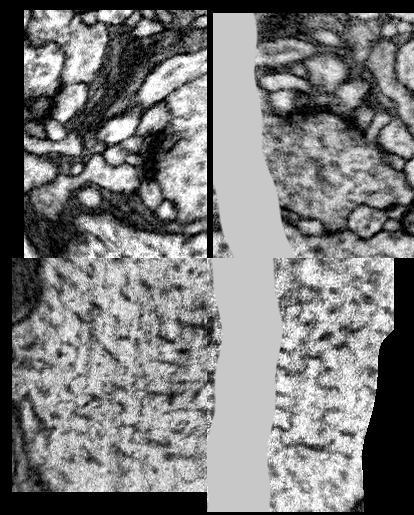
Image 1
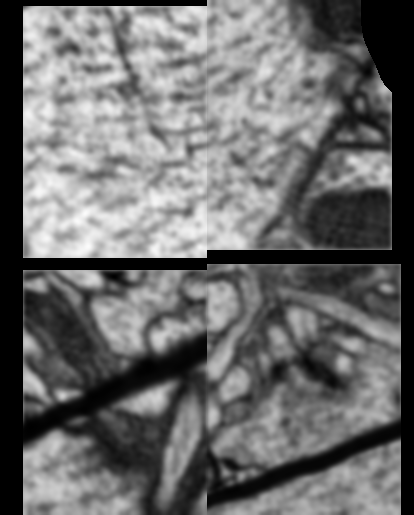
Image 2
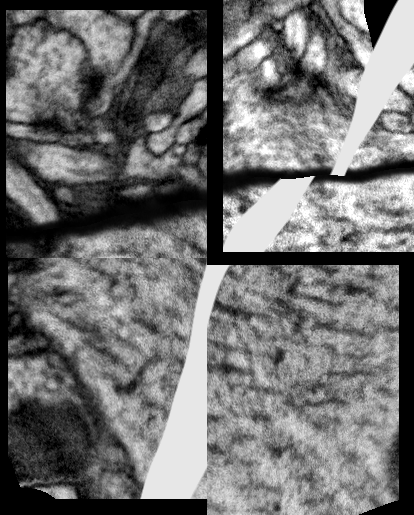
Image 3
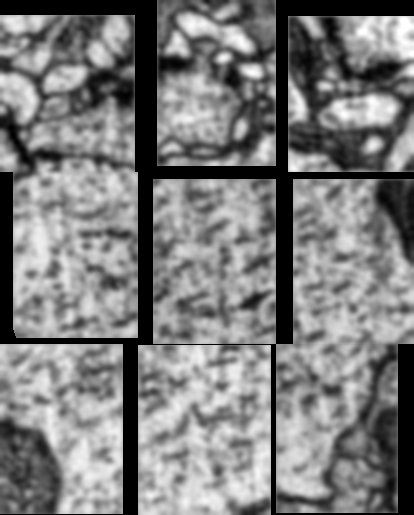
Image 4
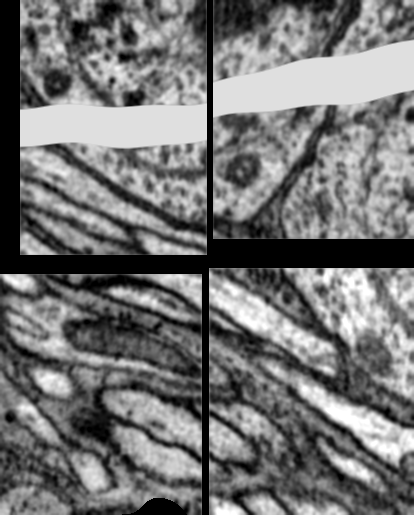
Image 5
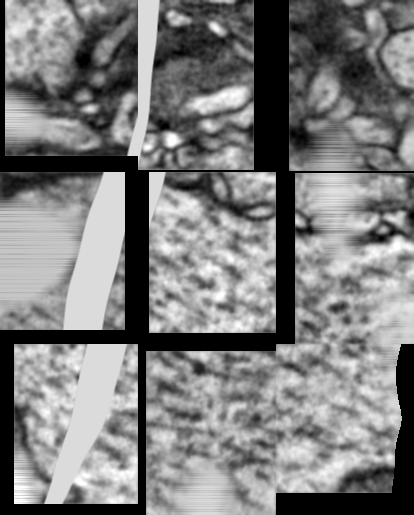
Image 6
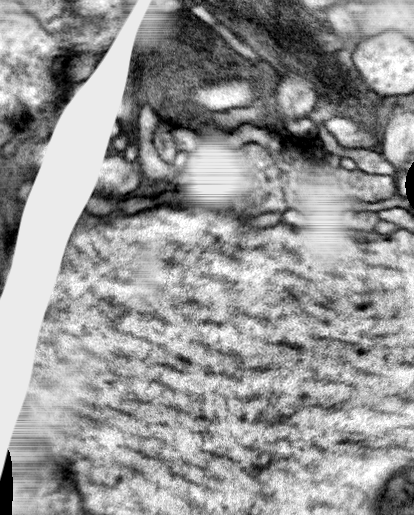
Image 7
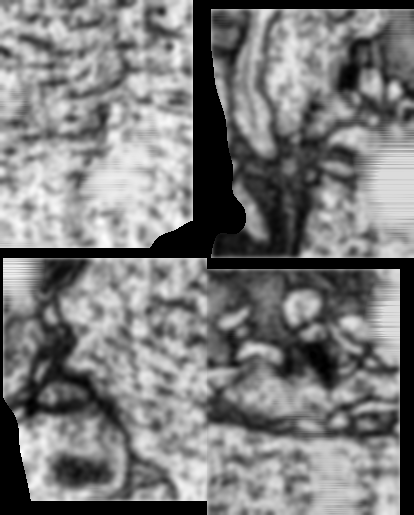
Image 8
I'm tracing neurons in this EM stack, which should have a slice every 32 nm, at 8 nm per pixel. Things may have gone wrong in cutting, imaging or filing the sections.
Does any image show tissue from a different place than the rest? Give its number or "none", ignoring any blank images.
5

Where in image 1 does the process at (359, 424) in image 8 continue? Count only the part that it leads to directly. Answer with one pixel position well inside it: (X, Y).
(366, 222)

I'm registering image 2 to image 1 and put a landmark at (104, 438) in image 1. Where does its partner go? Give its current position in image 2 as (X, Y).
(208, 185)

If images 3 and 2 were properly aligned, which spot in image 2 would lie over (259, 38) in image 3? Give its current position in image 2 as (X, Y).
(357, 334)

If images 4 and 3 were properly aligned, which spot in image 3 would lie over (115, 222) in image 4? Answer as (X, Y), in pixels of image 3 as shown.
(366, 220)

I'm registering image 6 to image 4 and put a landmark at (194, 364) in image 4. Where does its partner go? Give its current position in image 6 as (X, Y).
(232, 435)

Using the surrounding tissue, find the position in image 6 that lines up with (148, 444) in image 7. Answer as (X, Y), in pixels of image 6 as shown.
(121, 419)

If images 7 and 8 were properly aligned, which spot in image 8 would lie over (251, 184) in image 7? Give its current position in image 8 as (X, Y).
(255, 395)

